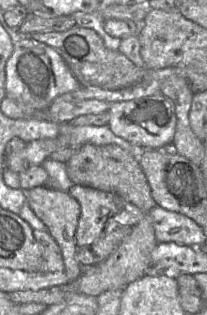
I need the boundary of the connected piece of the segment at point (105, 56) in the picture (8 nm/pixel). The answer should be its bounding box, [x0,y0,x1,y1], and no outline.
[29,26,145,90]

